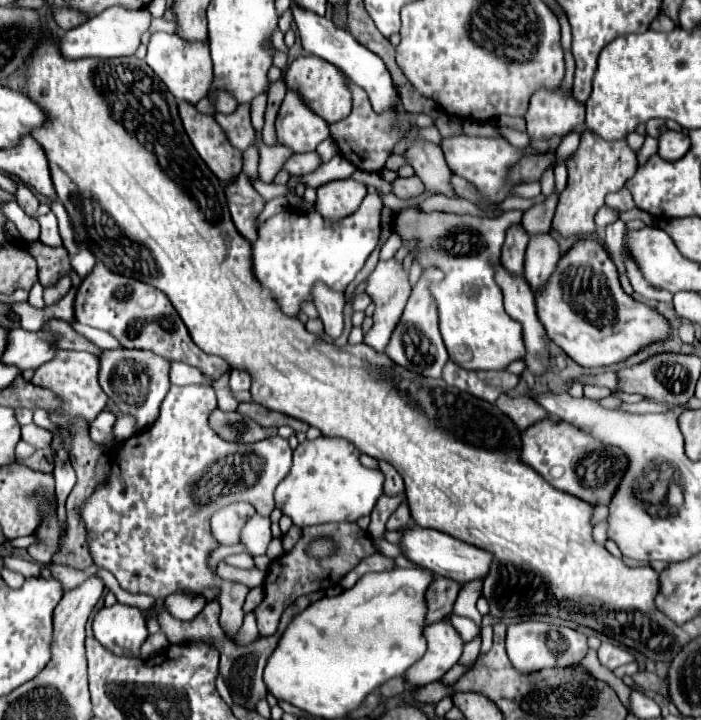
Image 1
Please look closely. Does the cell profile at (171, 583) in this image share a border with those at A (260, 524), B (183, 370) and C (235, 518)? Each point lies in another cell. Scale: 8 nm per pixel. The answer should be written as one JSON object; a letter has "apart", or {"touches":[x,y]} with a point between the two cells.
{"A":{"touches":[262,515]},"B":{"touches":[192,384]},"C":{"touches":[224,506]}}

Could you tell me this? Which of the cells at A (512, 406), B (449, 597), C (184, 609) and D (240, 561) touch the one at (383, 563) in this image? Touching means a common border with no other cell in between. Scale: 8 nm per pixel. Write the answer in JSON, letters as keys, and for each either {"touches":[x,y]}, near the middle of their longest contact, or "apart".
{"A":"apart","B":"apart","C":"apart","D":"apart"}

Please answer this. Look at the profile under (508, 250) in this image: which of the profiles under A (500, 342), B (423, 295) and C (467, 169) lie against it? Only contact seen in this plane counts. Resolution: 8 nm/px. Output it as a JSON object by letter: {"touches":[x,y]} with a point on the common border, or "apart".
{"A":{"touches":[504,238]},"B":"apart","C":"apart"}

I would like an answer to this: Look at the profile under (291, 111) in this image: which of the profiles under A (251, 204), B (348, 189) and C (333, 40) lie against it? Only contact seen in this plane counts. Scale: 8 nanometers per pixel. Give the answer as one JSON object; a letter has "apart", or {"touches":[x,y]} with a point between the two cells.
{"A":"apart","B":"apart","C":"apart"}

